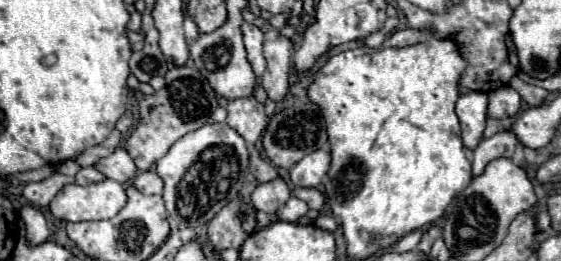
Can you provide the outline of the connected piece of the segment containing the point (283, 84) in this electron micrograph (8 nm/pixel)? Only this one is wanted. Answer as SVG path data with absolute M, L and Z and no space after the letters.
M277 35L273 41L265 41L263 45L267 67L261 77L261 85L273 101L281 101L289 93L289 67L293 51L291 39L283 35Z

